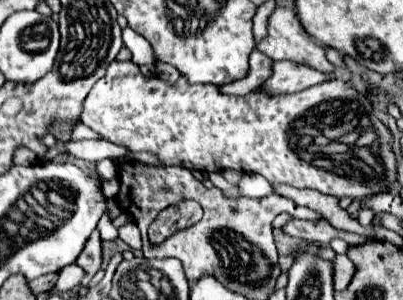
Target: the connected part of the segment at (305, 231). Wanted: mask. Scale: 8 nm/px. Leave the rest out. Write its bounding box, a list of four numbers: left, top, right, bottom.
[283,219,365,245]

